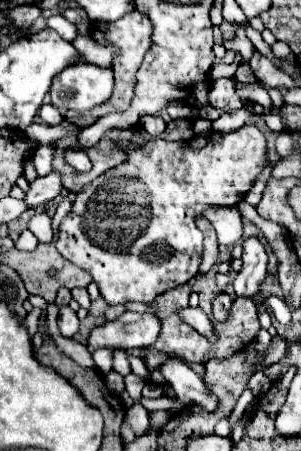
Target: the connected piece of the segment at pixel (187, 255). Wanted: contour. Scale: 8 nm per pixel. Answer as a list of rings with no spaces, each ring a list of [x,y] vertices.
[[[242,126],[240,130],[234,130],[234,132],[214,132],[214,130],[210,130],[208,136],[198,134],[198,136],[194,136],[188,142],[152,140],[146,146],[140,146],[140,148],[128,146],[128,160],[124,164],[120,164],[120,166],[104,172],[92,184],[84,186],[76,194],[76,200],[72,204],[70,214],[60,224],[60,238],[56,242],[56,248],[58,248],[58,252],[66,260],[70,260],[72,264],[76,264],[82,270],[86,270],[86,272],[92,274],[94,282],[100,288],[102,298],[110,306],[114,306],[114,304],[126,304],[126,302],[152,302],[158,294],[162,294],[162,292],[166,292],[170,288],[176,288],[180,284],[186,284],[188,280],[192,280],[198,274],[198,268],[200,268],[200,262],[202,262],[202,234],[196,228],[196,218],[200,214],[198,210],[206,210],[210,206],[236,206],[236,204],[240,204],[244,200],[246,192],[254,186],[254,180],[264,170],[264,166],[266,166],[266,138],[264,138],[264,134],[256,126]]]

